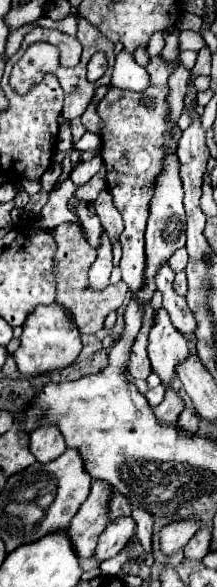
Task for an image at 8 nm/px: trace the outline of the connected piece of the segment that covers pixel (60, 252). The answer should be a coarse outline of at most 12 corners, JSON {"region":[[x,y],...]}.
{"region":[[77,224],[53,228],[57,304],[81,334],[103,328],[127,284],[93,290],[95,248]]}

